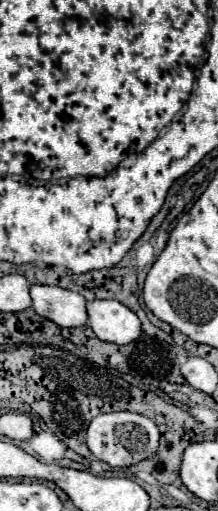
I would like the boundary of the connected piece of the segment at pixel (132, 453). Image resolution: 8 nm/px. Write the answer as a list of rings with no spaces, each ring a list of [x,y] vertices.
[[[110,412],[110,414],[98,414],[90,422],[86,444],[98,460],[110,466],[130,466],[150,458],[158,448],[158,438],[160,432],[150,418],[136,412]]]

